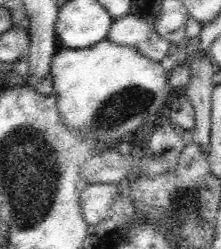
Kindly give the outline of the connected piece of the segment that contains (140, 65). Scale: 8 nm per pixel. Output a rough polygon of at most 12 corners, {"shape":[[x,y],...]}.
{"shape":[[108,39],[59,49],[70,128],[115,147],[164,109],[170,72]]}

